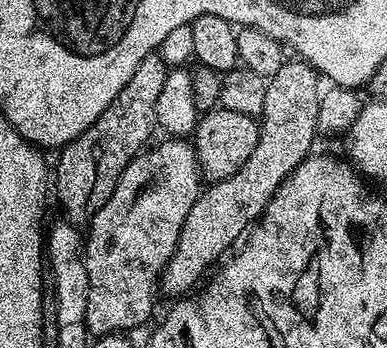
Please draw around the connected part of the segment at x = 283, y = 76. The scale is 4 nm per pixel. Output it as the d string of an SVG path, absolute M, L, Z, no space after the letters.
M287 61L279 73L268 76L267 97L263 100L263 113L259 117L261 132L251 157L247 157L231 177L210 182L195 205L191 205L191 213L187 213L187 221L183 221L175 253L171 253L171 261L167 261L161 274L159 291L162 296L188 296L192 292L189 290L197 282L200 284L214 264L230 250L228 247L233 242L236 244L261 218L271 197L275 197L287 176L314 150L313 138L317 139L319 135L316 129L321 99L317 89L319 75L308 63L296 62Z

